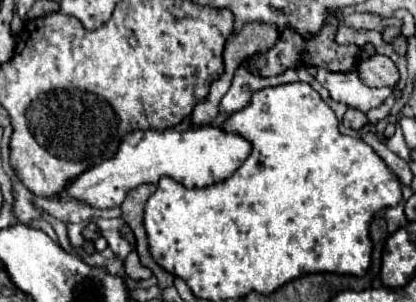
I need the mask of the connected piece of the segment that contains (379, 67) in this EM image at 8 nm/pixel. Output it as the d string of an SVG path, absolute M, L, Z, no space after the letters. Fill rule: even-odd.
M376 54L364 62L358 64L358 78L362 82L368 82L368 80L390 80L392 86L396 84L398 80L398 68L396 64L384 56L384 54Z

